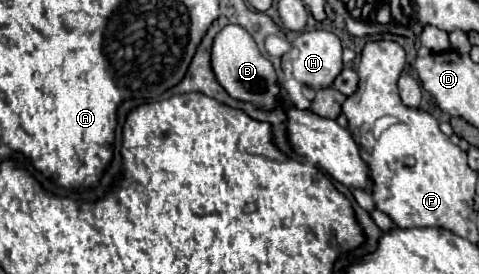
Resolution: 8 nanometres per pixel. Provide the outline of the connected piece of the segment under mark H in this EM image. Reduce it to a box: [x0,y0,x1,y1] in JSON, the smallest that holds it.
[286,30,344,90]

